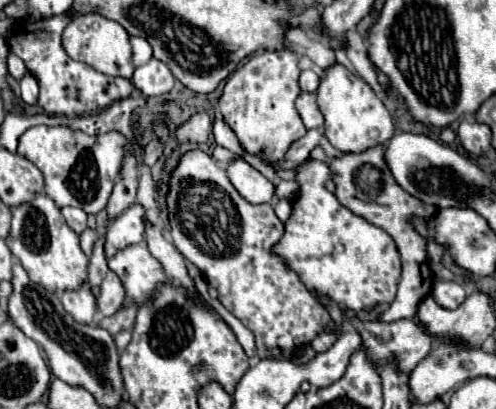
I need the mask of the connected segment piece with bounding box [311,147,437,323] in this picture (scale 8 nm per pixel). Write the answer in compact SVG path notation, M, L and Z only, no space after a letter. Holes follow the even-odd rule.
M315 147L311 151L311 159L325 161L331 167L333 181L335 181L335 195L349 211L363 217L367 223L381 227L385 233L389 233L397 245L397 251L401 255L401 277L399 277L399 289L395 299L389 303L385 311L381 311L379 321L399 321L409 319L417 315L419 303L431 293L431 285L425 285L425 279L429 275L427 269L427 257L425 257L425 245L427 241L411 227L409 217L411 215L423 215L425 219L431 217L437 209L427 207L425 203L419 203L419 199L411 199L397 183L391 179L391 171L387 171L387 165L383 163L383 147L373 147L371 151L359 153L359 155L343 155L339 159L327 159L321 147ZM425 261L425 271L423 271Z

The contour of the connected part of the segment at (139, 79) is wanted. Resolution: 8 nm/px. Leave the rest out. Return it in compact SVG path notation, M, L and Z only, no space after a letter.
M151 59L143 67L137 67L133 75L133 85L141 89L141 93L147 97L169 93L173 83L175 83L175 77L171 75L169 67L157 59Z

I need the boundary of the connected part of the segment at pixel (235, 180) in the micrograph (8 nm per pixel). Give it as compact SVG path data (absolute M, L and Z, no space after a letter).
M237 159L229 165L227 175L229 175L229 181L233 183L233 187L239 191L239 195L253 205L271 203L271 199L275 197L275 185L241 159Z

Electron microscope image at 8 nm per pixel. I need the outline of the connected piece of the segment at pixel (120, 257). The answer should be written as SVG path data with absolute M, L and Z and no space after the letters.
M145 243L125 247L109 259L109 267L127 287L127 303L147 301L155 285L165 281L163 265L149 253Z

